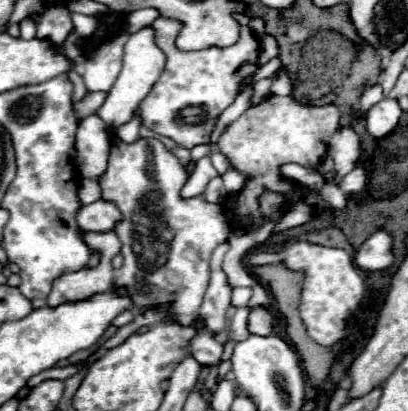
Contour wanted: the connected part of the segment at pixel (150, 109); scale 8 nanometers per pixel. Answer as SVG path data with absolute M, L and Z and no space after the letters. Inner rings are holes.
M158 18L152 22L152 28L156 28L156 44L164 48L166 68L158 82L152 86L150 94L138 106L136 114L140 114L144 126L150 130L172 138L184 148L194 148L196 144L210 140L220 114L234 102L242 90L244 80L258 70L260 40L248 26L242 26L240 38L232 46L210 46L186 52L176 46L176 38L182 30L178 20Z

